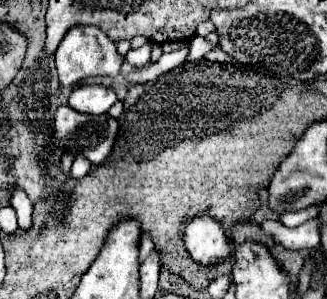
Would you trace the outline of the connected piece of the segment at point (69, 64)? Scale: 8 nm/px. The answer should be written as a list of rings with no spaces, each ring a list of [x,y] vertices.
[[[76,26],[68,30],[64,40],[60,42],[56,54],[56,68],[58,68],[58,78],[62,86],[74,86],[86,78],[96,78],[96,76],[118,76],[124,56],[118,54],[116,44],[100,30],[94,26]]]

